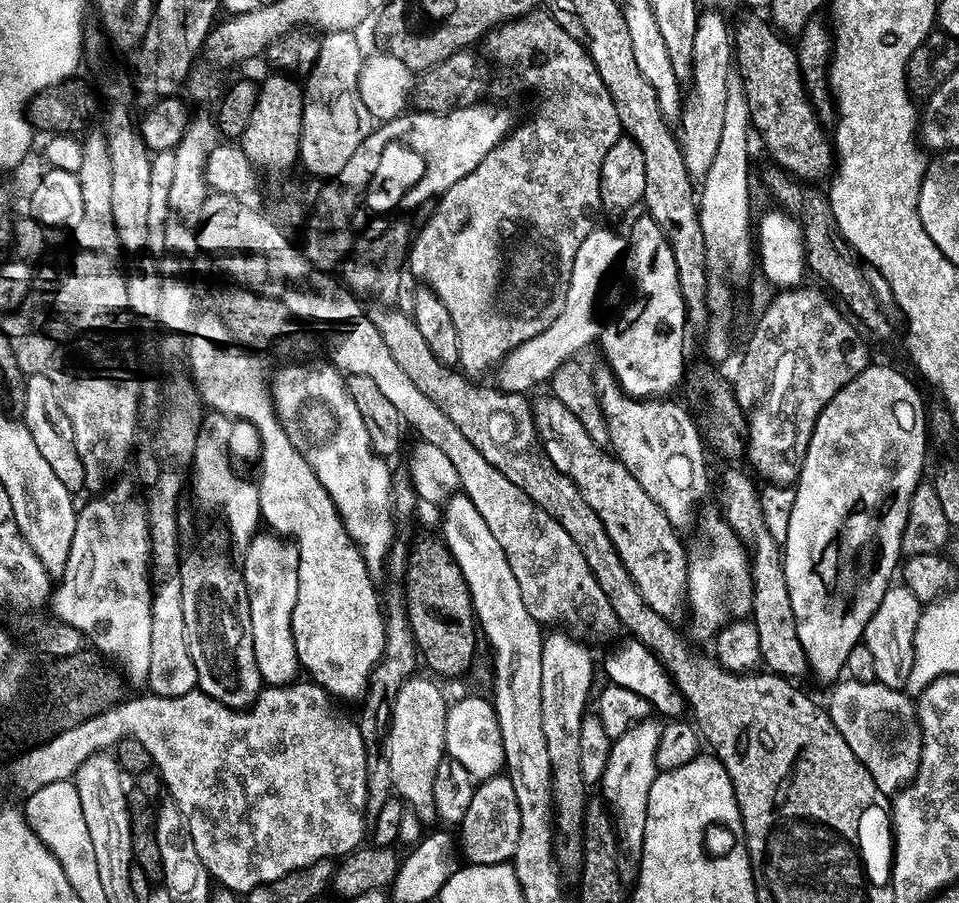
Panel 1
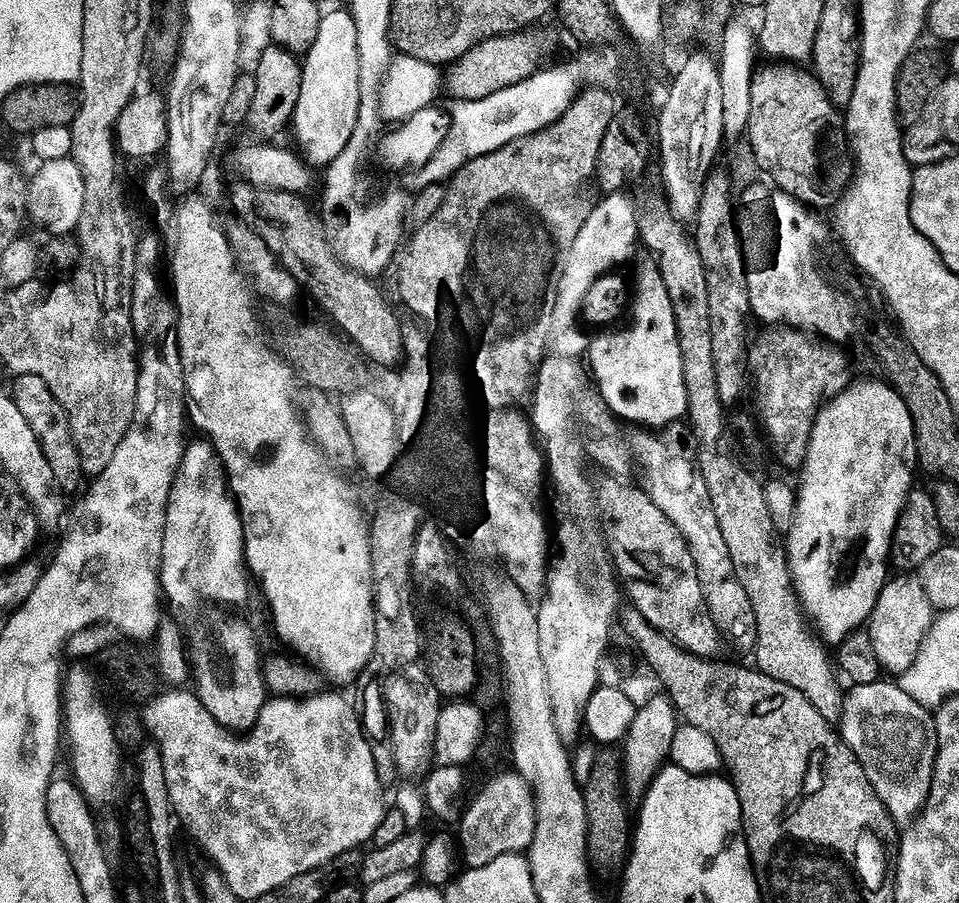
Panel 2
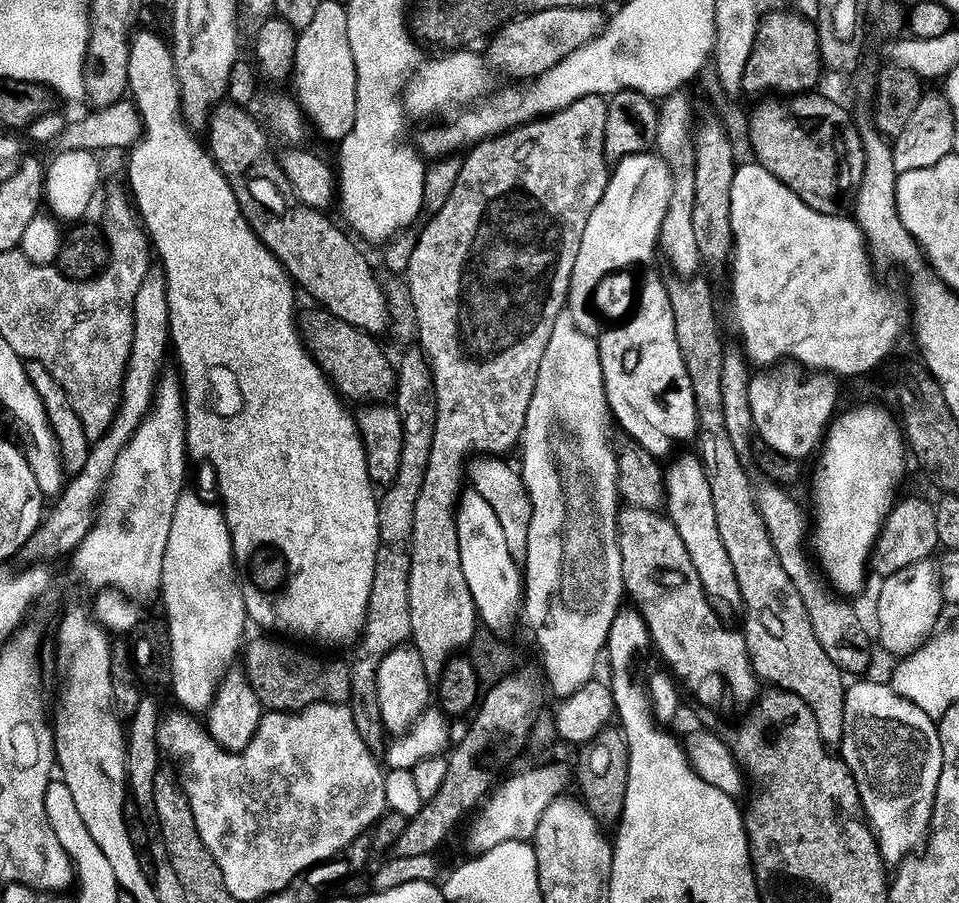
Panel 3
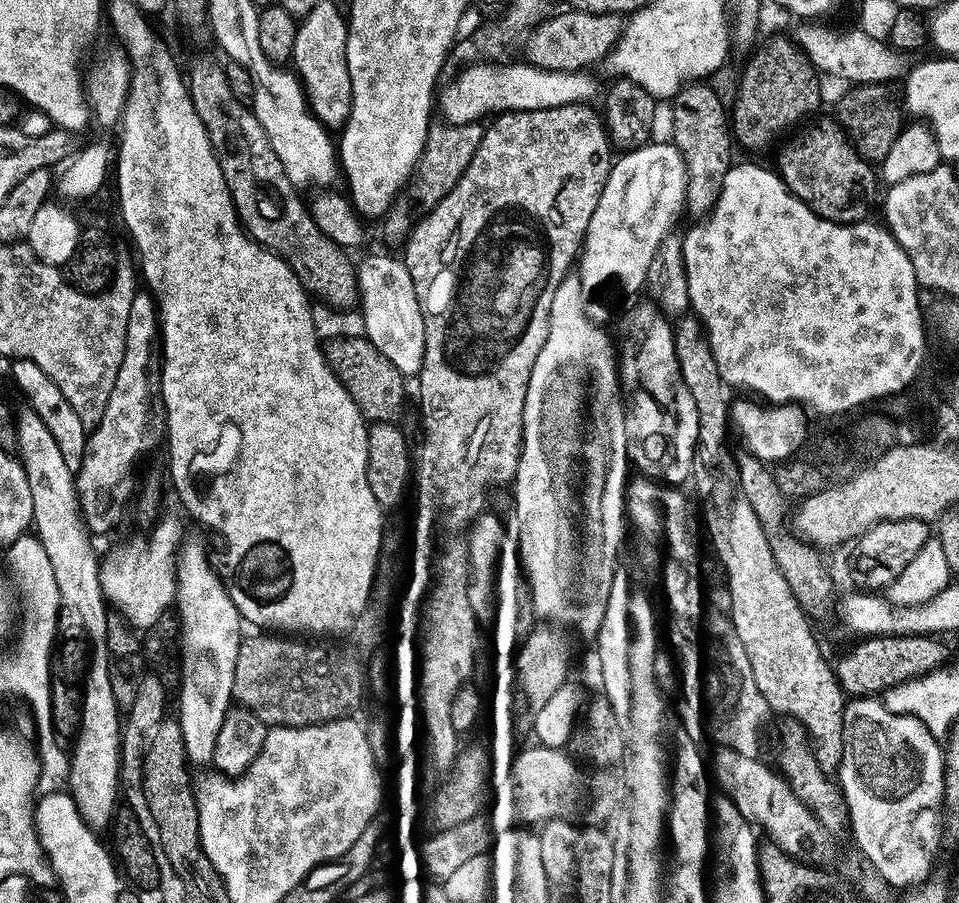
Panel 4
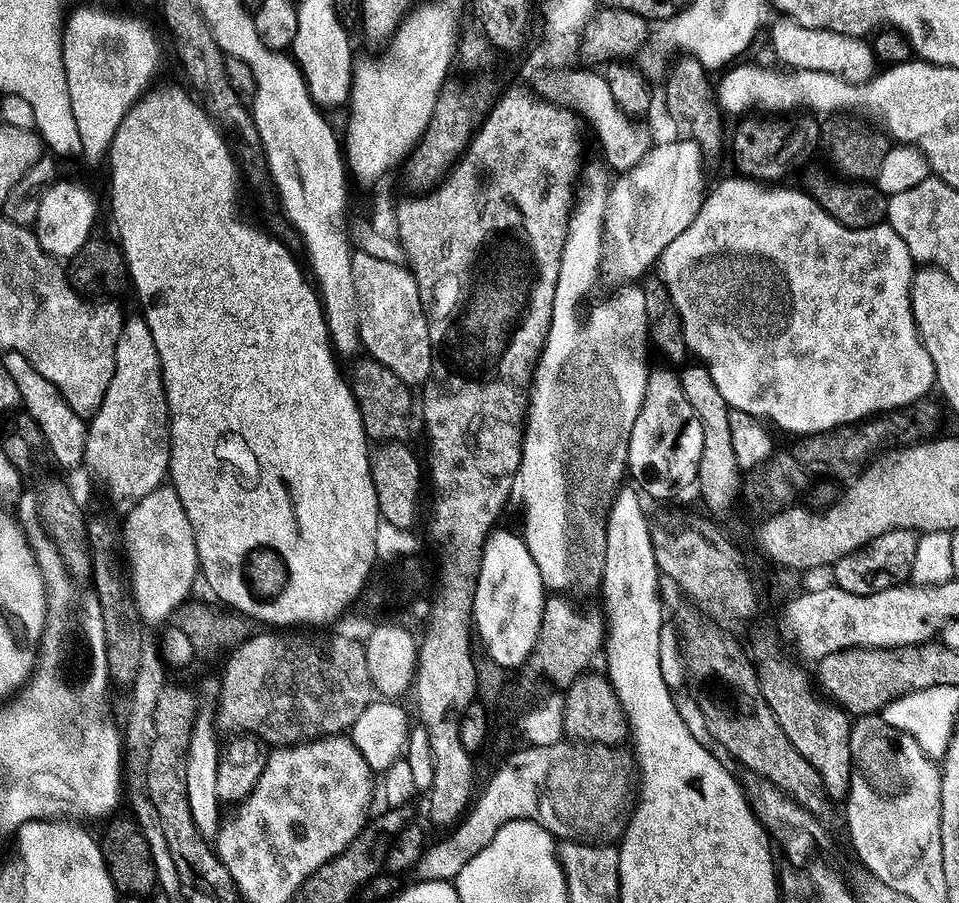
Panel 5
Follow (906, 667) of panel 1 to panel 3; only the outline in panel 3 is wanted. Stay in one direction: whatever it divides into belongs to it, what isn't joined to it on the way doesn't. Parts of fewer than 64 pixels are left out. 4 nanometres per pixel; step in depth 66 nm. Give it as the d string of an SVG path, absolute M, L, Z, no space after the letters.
M930 563L912 564L879 581L881 584L876 592L876 634L874 630L874 636L876 640L880 639L881 646L886 651L893 652L896 658L903 658L908 653L915 652L937 631L936 619L939 618L940 606L942 607L942 580L939 575L936 577L935 570L928 564Z

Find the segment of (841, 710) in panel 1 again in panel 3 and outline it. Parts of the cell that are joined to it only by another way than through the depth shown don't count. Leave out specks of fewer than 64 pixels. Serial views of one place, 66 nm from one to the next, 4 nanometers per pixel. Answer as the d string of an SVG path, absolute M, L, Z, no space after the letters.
M860 678L844 692L844 736L838 745L844 765L860 783L860 806L876 838L885 865L899 866L923 845L932 817L938 774L942 774L942 742L937 721L914 702L902 698L889 683Z

